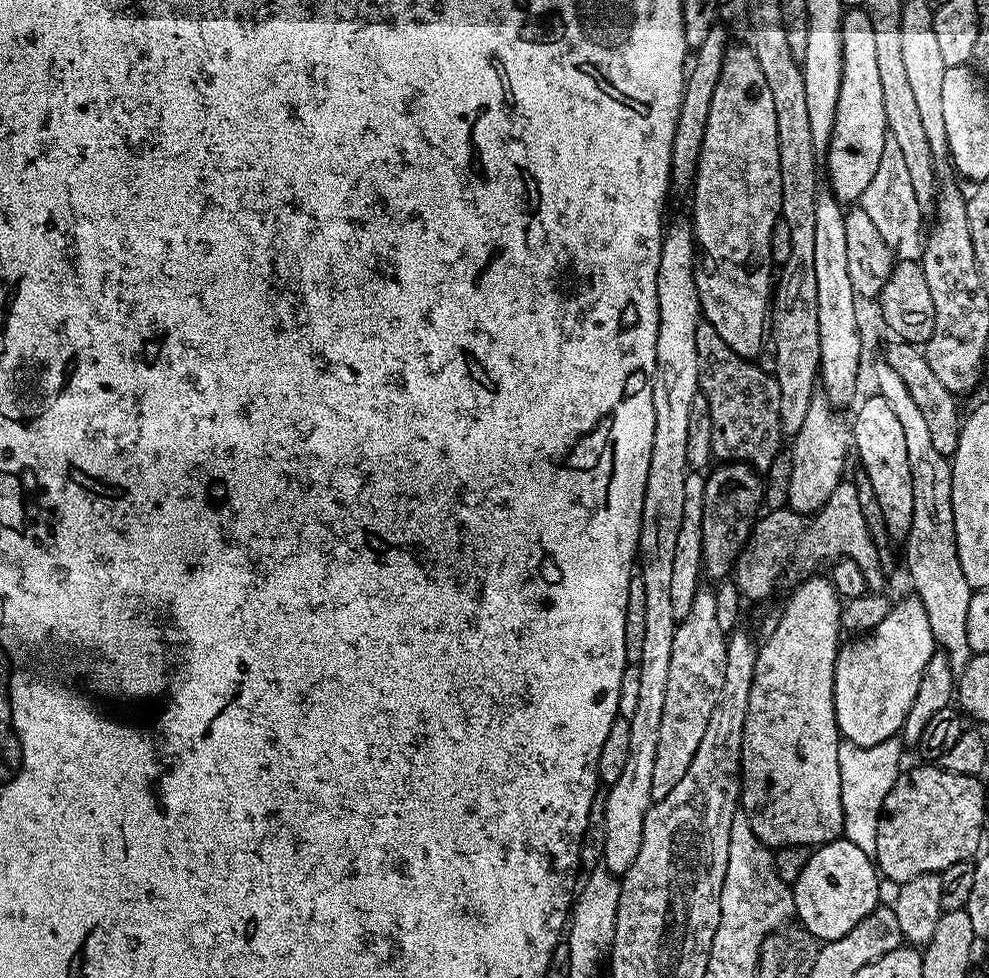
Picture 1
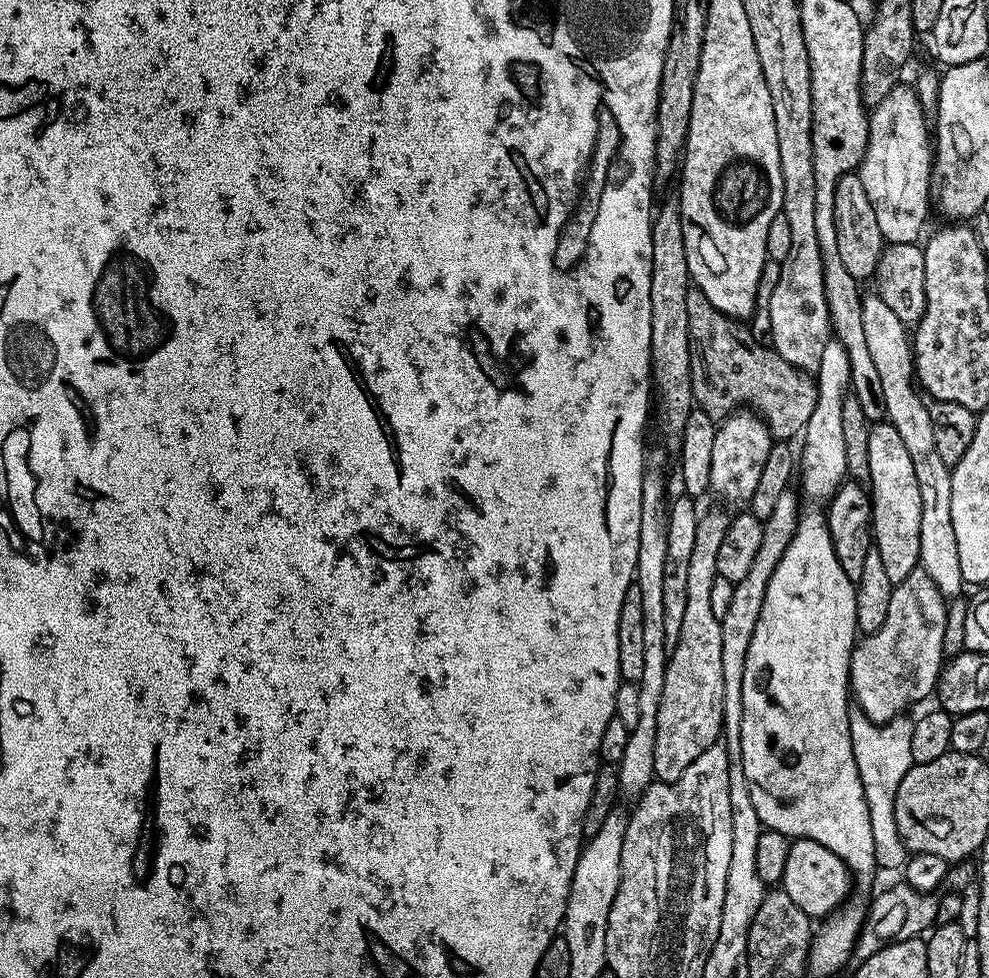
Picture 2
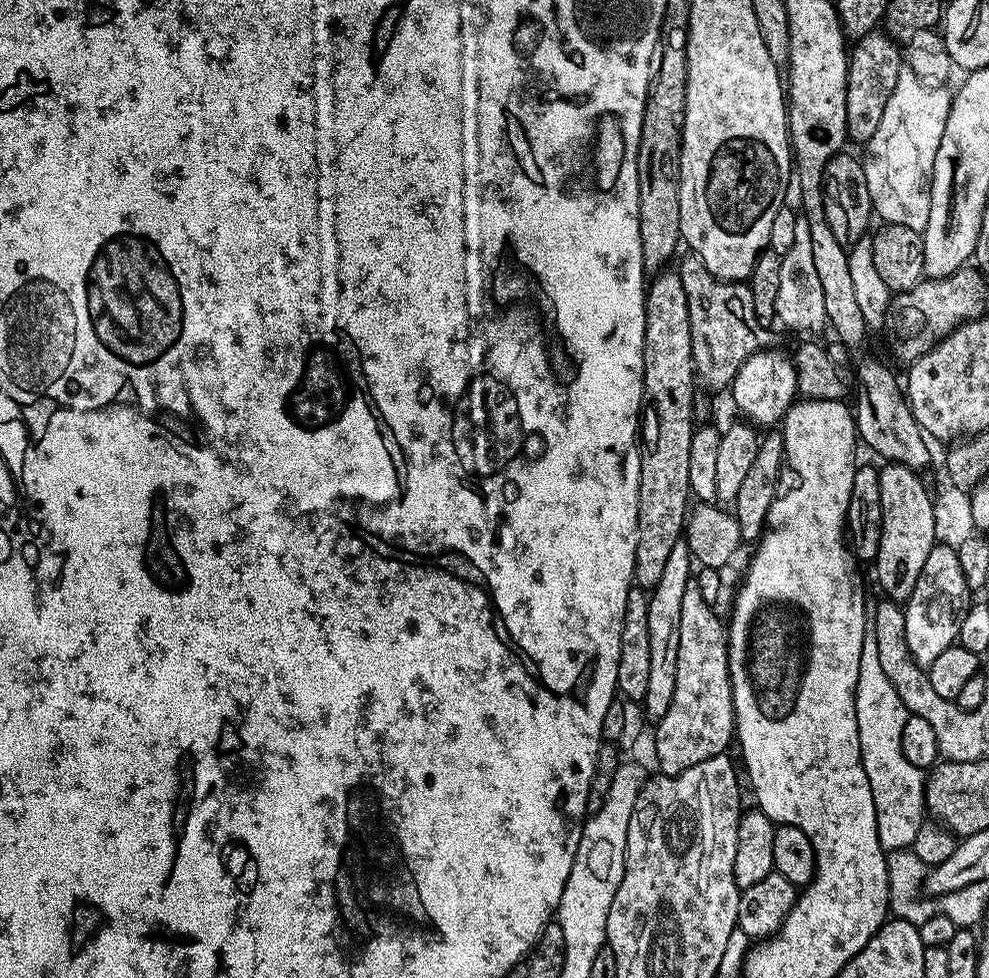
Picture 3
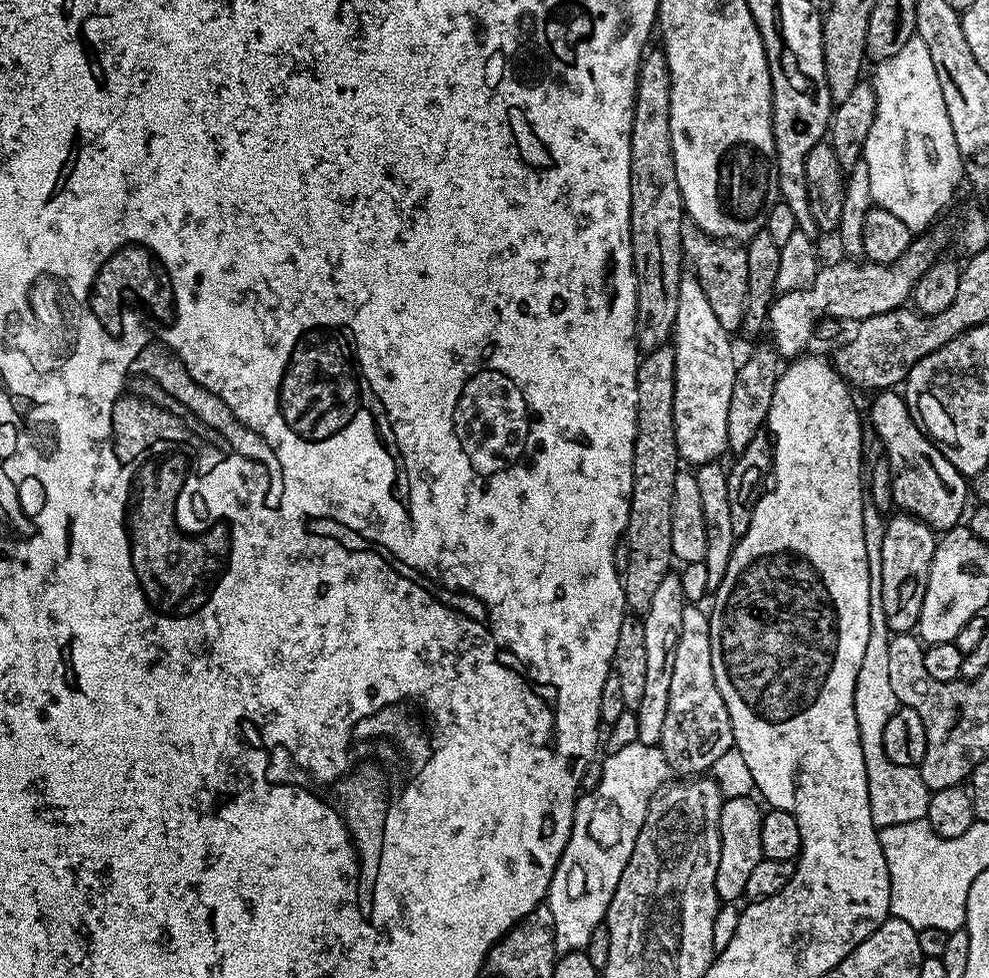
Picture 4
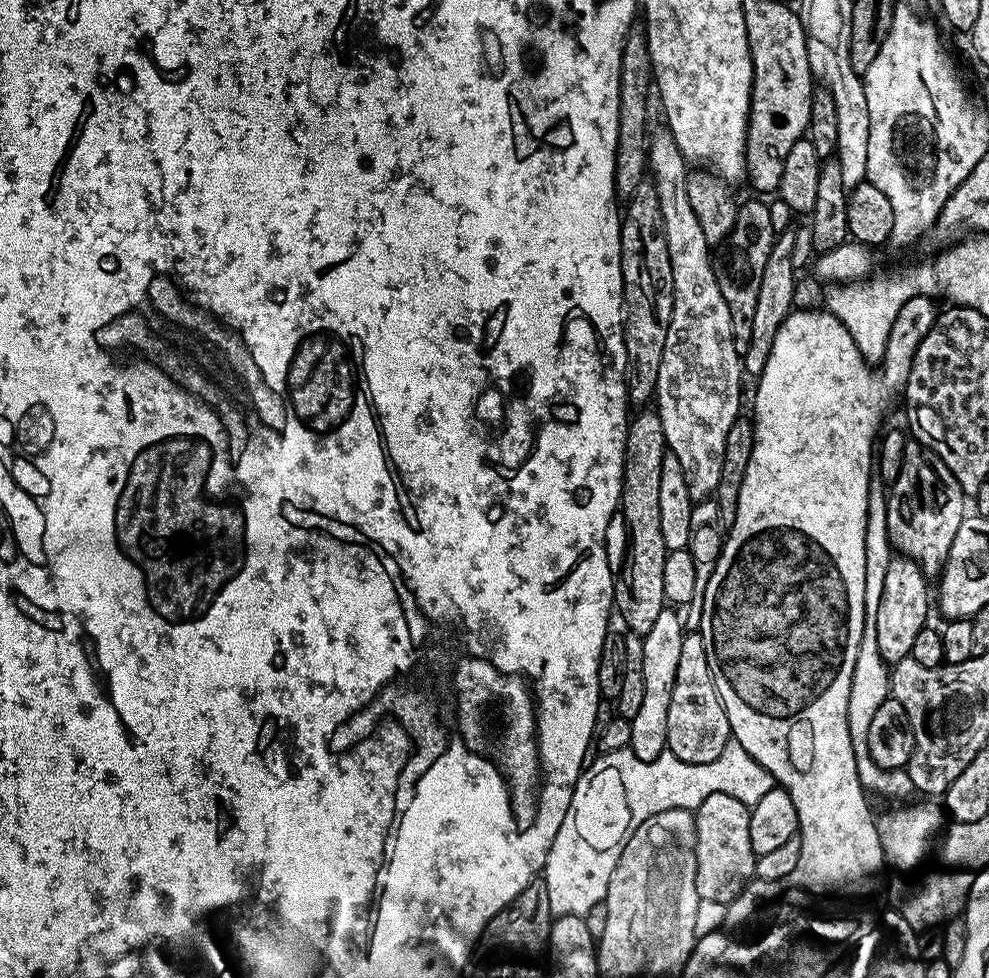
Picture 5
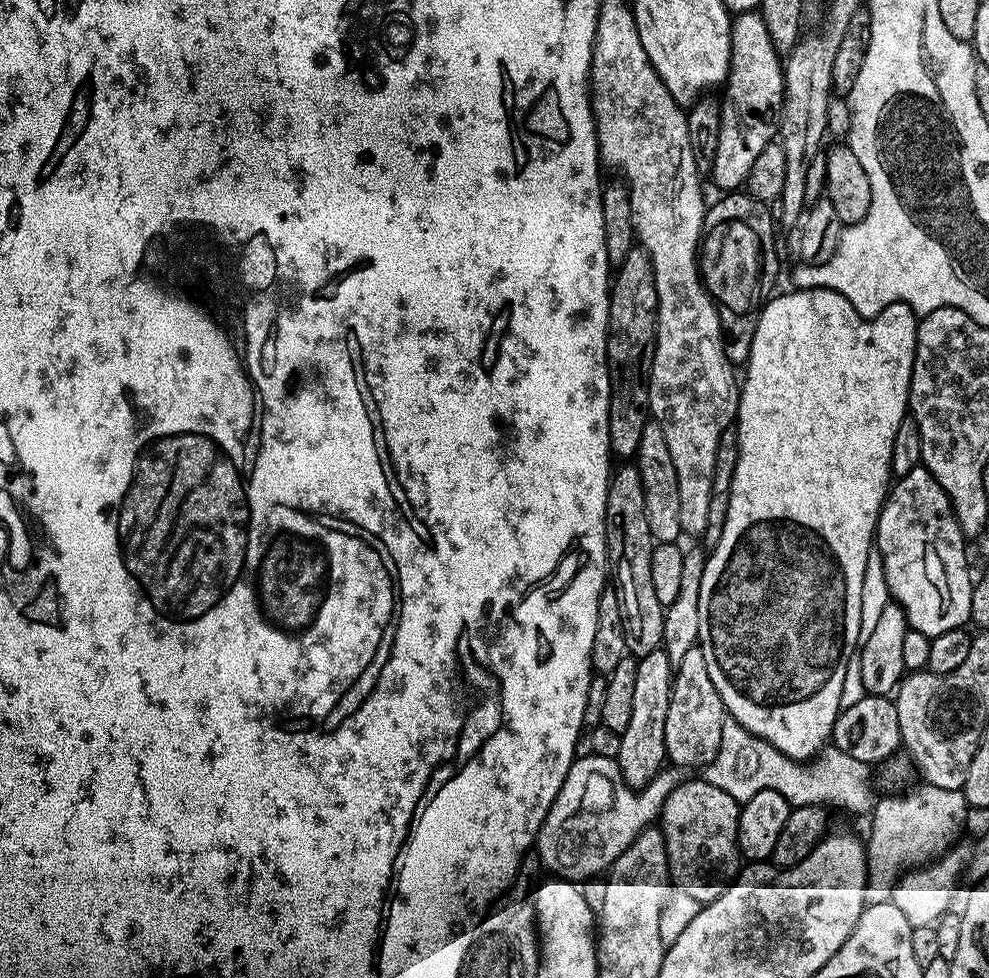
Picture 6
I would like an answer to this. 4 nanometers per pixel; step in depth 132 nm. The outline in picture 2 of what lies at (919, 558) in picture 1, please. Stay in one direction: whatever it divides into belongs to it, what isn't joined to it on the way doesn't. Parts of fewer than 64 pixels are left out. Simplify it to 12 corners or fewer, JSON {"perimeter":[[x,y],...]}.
{"perimeter":[[864,296],[866,348],[922,494],[919,567],[946,598],[966,585],[952,468],[934,448],[909,329]]}

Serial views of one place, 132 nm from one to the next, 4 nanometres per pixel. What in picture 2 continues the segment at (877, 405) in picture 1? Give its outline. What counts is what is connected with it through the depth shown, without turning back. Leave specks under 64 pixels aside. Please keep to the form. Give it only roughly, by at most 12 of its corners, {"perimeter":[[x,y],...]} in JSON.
{"perimeter":[[893,424],[869,430],[871,539],[895,586],[917,571],[922,494]]}

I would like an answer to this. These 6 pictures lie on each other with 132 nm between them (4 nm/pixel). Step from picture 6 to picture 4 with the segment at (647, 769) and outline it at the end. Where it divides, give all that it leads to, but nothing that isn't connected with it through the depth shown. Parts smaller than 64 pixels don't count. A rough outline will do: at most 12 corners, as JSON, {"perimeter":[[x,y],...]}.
{"perimeter":[[669,570],[654,589],[638,741],[659,745],[685,606]]}

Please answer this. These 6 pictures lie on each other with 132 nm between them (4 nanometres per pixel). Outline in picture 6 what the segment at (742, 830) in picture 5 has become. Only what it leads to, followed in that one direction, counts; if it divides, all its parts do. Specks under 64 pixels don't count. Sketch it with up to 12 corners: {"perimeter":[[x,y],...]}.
{"perimeter":[[702,778],[658,817],[683,895],[717,900],[742,868],[741,805]]}

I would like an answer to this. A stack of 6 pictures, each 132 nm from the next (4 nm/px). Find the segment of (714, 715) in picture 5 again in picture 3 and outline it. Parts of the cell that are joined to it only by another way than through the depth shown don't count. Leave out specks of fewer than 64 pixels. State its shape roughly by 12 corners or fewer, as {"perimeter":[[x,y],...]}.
{"perimeter":[[689,580],[678,675],[655,725],[677,776],[734,740],[728,634]]}

